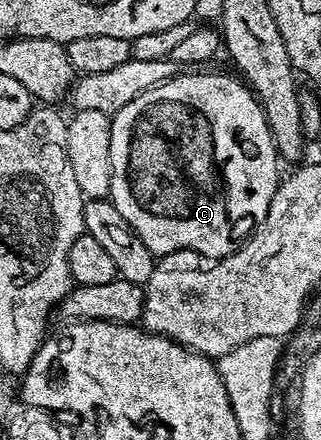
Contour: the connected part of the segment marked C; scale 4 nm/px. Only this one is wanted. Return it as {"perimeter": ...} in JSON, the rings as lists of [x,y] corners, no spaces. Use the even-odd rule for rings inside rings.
{"perimeter":[[[183,71],[147,88],[133,99],[133,103],[125,103],[125,107],[111,117],[109,200],[152,255],[191,249],[215,259],[228,248],[231,228],[238,221],[252,217],[252,222],[258,223],[265,219],[281,180],[281,161],[258,97],[242,80],[239,81],[223,73]]]}

